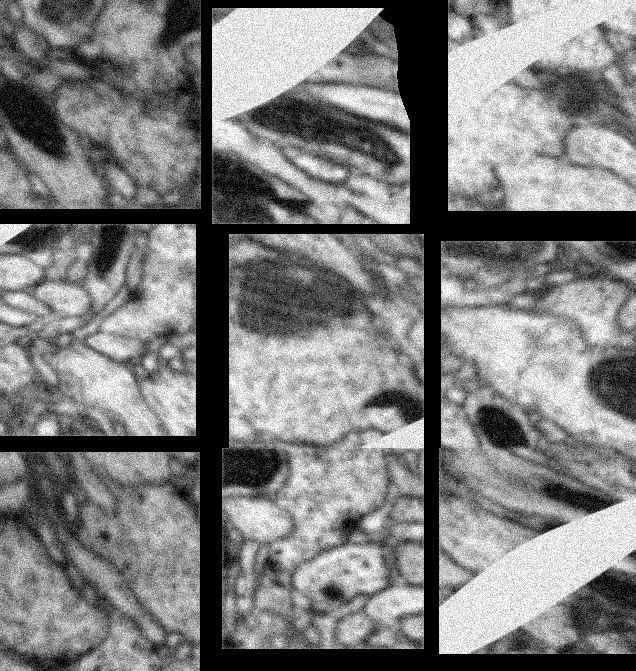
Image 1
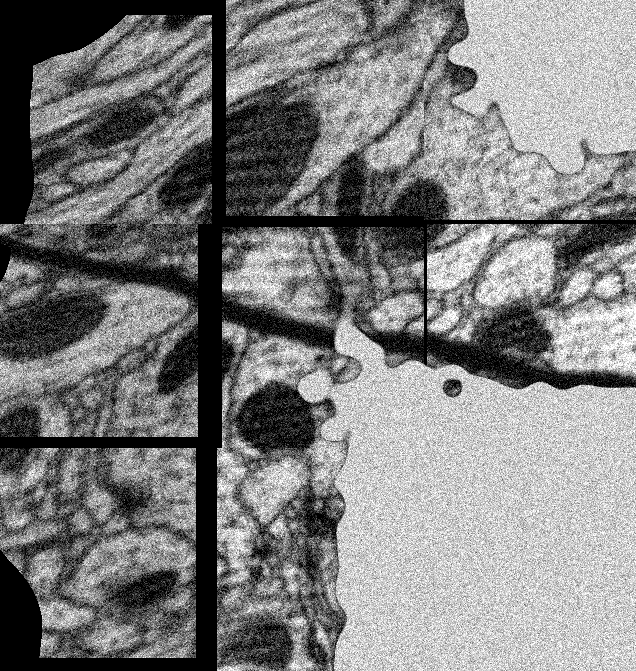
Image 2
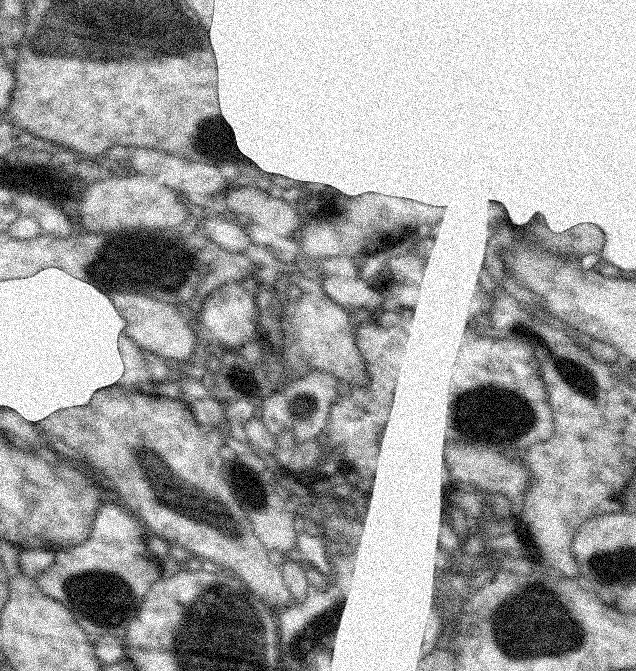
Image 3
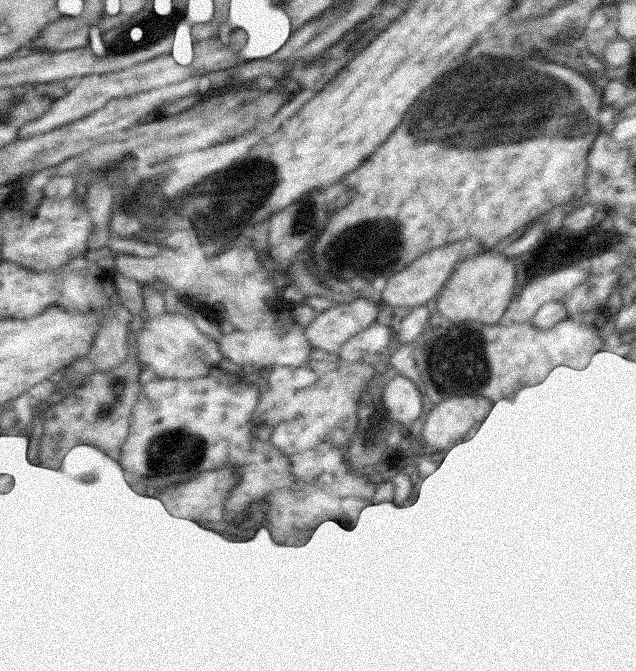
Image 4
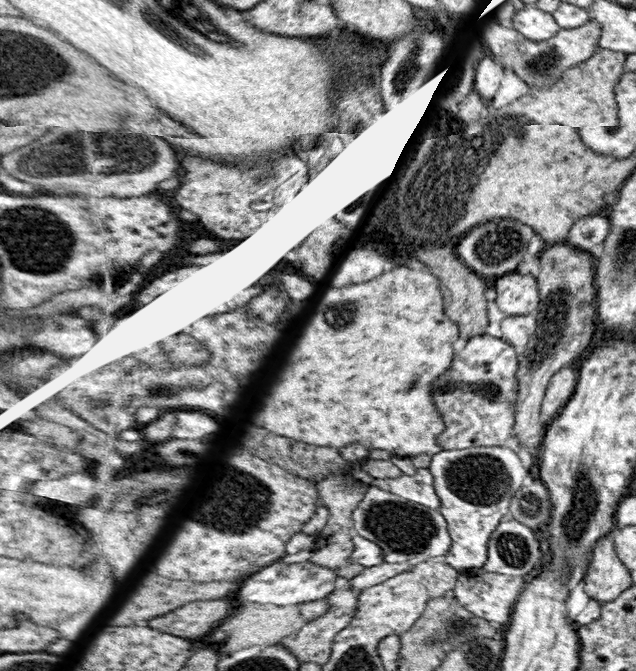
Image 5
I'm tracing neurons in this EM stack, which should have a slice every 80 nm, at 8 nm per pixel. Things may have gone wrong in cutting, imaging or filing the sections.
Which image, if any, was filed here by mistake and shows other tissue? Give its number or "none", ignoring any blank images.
5

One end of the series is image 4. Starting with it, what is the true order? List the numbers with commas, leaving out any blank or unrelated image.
4, 3, 2, 1

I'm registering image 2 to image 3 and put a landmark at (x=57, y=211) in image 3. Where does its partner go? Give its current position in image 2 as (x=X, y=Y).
(x=577, y=265)

